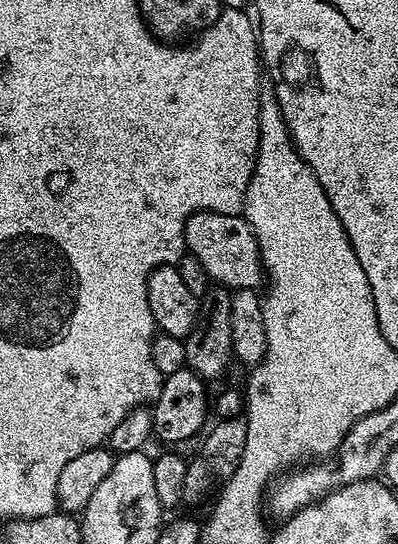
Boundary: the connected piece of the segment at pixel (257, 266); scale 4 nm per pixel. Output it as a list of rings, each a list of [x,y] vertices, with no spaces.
[[[198,210],[183,223],[183,245],[201,260],[208,275],[214,281],[216,278],[220,287],[255,290],[264,285],[265,271],[259,260],[255,238],[246,219],[241,216]]]

